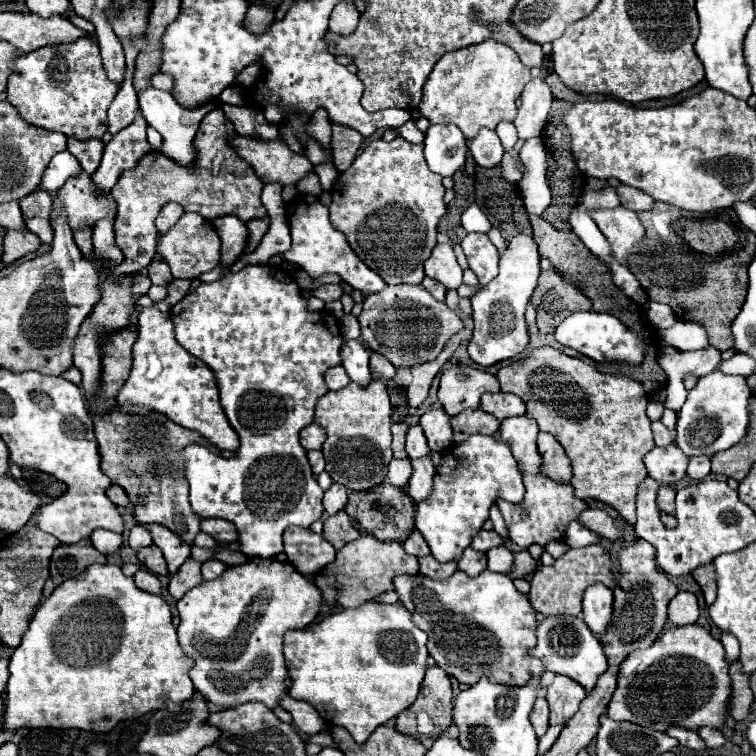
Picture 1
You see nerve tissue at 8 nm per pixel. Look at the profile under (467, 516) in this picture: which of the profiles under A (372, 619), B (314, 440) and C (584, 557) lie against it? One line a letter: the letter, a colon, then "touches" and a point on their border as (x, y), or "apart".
A: apart
B: apart
C: apart

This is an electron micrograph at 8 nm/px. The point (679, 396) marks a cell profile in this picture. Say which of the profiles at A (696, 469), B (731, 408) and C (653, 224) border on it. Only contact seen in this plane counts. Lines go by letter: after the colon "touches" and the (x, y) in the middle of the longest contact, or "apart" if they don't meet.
A: apart
B: touches (684, 402)
C: touches (715, 347)

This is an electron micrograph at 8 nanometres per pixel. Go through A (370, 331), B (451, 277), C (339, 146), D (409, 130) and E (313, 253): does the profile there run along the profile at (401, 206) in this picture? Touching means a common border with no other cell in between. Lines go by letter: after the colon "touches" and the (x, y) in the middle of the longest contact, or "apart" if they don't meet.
A: touches (404, 283)
B: touches (426, 259)
C: touches (350, 165)
D: touches (410, 141)
E: touches (354, 250)

